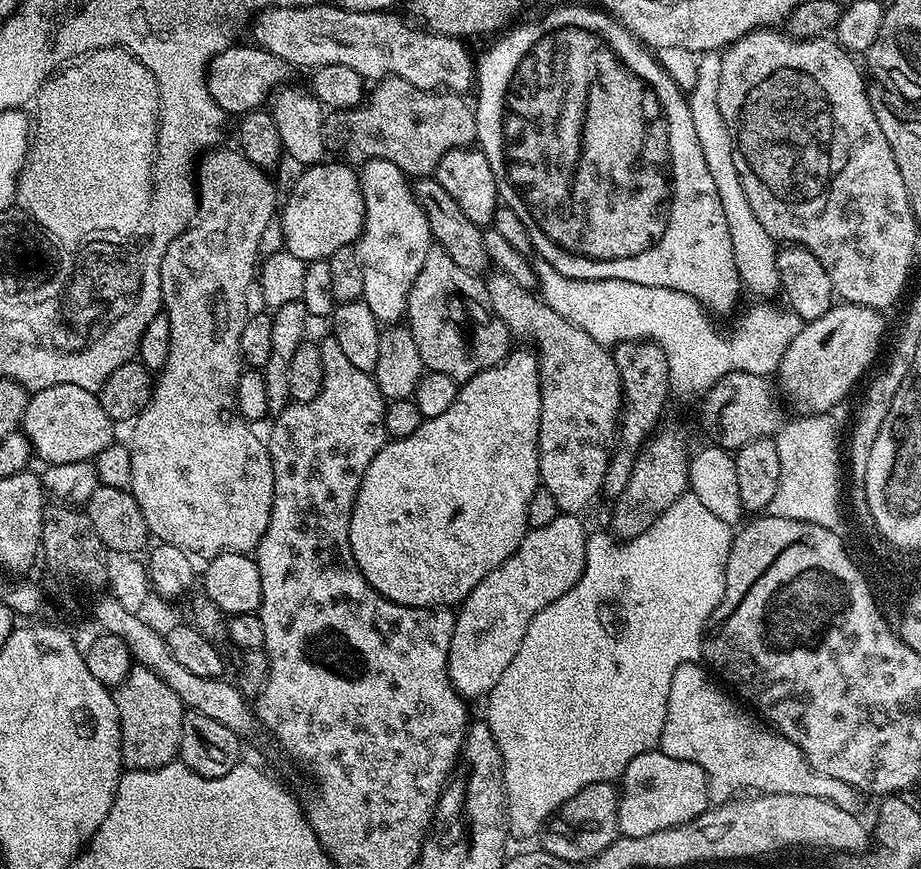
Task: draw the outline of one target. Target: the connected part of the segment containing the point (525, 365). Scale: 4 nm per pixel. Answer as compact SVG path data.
M516 346L509 351L502 362L493 368L482 370L478 375L460 384L460 393L456 396L454 406L446 410L446 414L438 414L438 418L425 420L422 426L410 438L392 440L385 443L383 450L370 462L366 474L360 483L360 489L354 502L354 510L350 514L350 550L354 554L354 562L358 570L362 570L362 578L370 582L370 586L386 599L398 602L407 608L443 608L445 606L459 606L472 593L474 586L486 578L522 542L529 527L526 522L526 506L540 484L540 415L542 414L542 394L540 393L540 361L533 349L528 346Z

